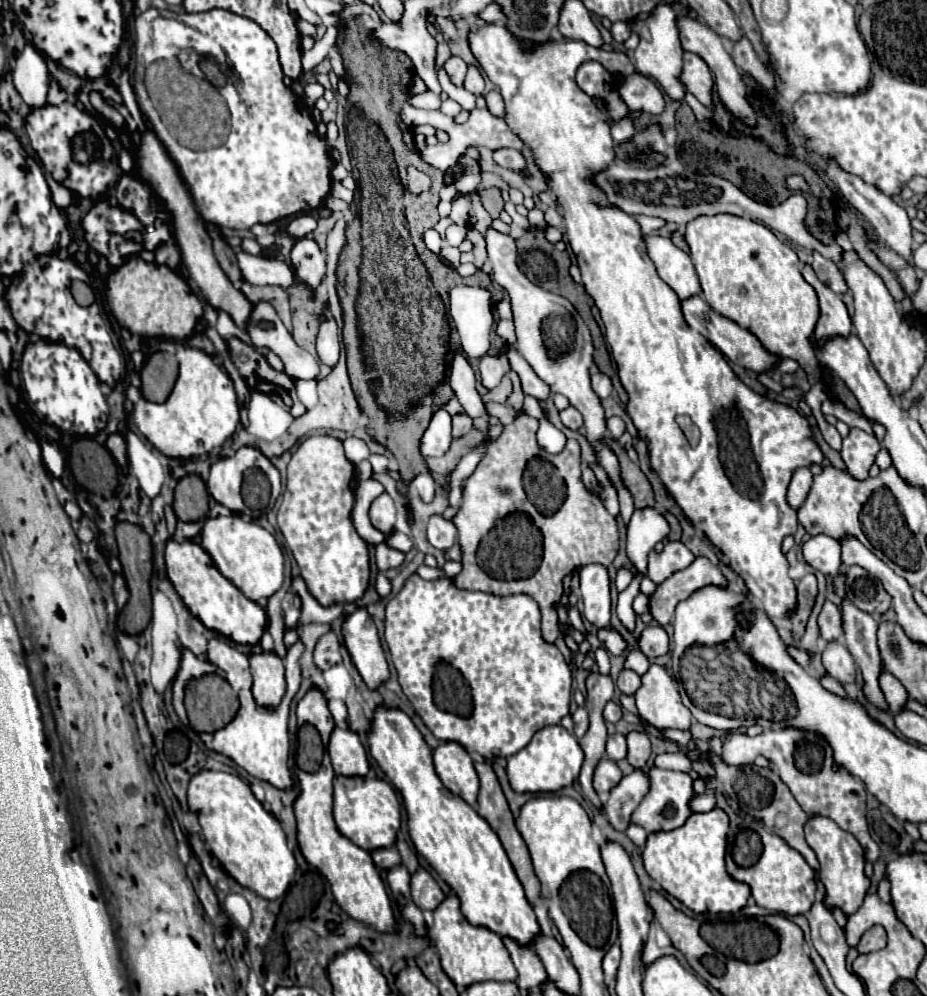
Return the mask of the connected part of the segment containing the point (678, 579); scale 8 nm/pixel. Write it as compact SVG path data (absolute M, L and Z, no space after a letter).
M696 557L692 565L686 569L680 569L680 573L672 573L668 581L660 583L654 595L650 595L650 613L658 621L658 625L666 627L672 623L674 609L682 599L688 599L694 591L716 585L726 587L726 577L720 573L718 567L714 567L706 557Z

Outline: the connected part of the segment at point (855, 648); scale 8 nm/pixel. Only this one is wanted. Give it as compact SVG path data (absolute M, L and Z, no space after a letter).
M838 573L838 575L834 577L834 591L836 591L836 595L842 599L840 615L842 615L844 639L846 639L846 647L848 647L848 651L852 653L856 665L858 665L860 671L862 671L862 679L864 679L864 687L862 687L862 691L864 691L866 699L868 699L874 707L878 707L878 709L890 713L890 707L888 707L888 703L886 703L886 699L884 699L884 693L882 693L880 685L878 685L878 677L880 677L880 671L882 671L882 661L880 661L878 645L876 645L876 629L878 629L878 621L876 621L870 613L864 613L862 609L858 609L856 605L852 605L852 603L848 601L848 597L846 597L846 593L844 593L844 573Z

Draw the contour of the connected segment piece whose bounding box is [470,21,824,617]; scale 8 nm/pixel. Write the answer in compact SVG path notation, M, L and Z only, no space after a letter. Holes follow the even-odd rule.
M476 21L476 25L476 31L470 33L470 49L490 81L500 87L506 103L506 123L526 145L530 145L538 167L550 175L550 187L558 197L558 205L566 213L566 235L576 255L586 293L600 309L606 327L606 343L610 345L620 381L630 397L626 409L640 433L640 439L648 445L652 471L680 505L690 525L702 531L710 543L722 551L728 565L744 579L748 591L762 601L766 613L770 617L788 617L796 607L796 587L788 577L788 561L780 545L786 535L796 533L798 519L796 511L786 501L786 491L796 467L822 463L824 455L812 439L806 417L798 415L792 407L750 391L736 379L720 351L714 349L706 337L686 325L678 295L658 277L654 263L646 255L636 217L612 207L606 195L590 183L590 175L604 169L614 159L614 141L610 137L606 111L576 87L576 69L584 61L594 60L611 73L628 76L636 72L634 64L624 52L607 52L582 41L568 39L550 41L536 47L532 53L524 53L524 45L520 45L506 27L488 25L484 21ZM676 415L688 415L694 425L702 429L700 443L696 447L690 447L684 439L684 433L676 425Z

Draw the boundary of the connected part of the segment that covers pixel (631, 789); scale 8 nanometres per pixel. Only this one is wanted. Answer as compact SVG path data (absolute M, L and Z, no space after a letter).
M636 769L634 773L622 777L622 781L610 791L606 801L606 815L614 829L624 831L630 823L630 815L642 797L648 793L648 773L644 769Z

